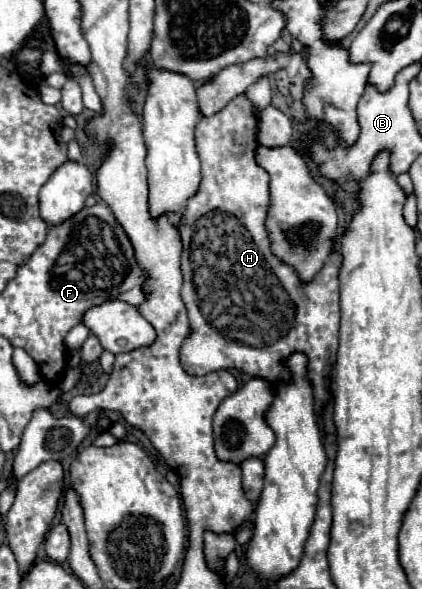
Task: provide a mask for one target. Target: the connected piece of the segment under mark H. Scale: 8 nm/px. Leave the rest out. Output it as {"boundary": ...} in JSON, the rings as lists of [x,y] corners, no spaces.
{"boundary":[[[238,96],[222,112],[210,118],[202,116],[196,126],[196,152],[202,162],[202,182],[198,194],[188,200],[180,224],[184,246],[182,294],[190,320],[190,336],[184,340],[184,348],[180,348],[180,360],[184,370],[194,376],[214,370],[240,368],[242,372],[254,378],[264,378],[276,386],[278,382],[290,382],[290,372],[282,360],[294,352],[302,352],[308,356],[306,376],[314,390],[314,404],[318,408],[330,400],[330,370],[338,350],[338,272],[342,266],[342,256],[332,250],[322,270],[310,282],[302,282],[290,264],[284,264],[272,254],[266,232],[266,216],[270,206],[268,172],[254,160],[254,152],[258,148],[258,118],[252,110],[254,108],[246,96]]]}

